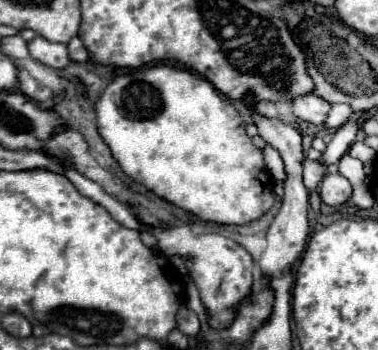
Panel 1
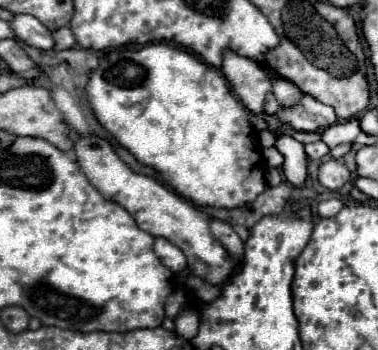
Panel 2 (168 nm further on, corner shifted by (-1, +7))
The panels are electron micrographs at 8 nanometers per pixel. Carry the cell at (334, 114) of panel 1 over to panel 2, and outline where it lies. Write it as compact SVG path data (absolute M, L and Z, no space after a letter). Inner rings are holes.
M302 96L294 106L280 106L276 116L300 132L320 132L336 124L334 108L318 102L312 96Z

